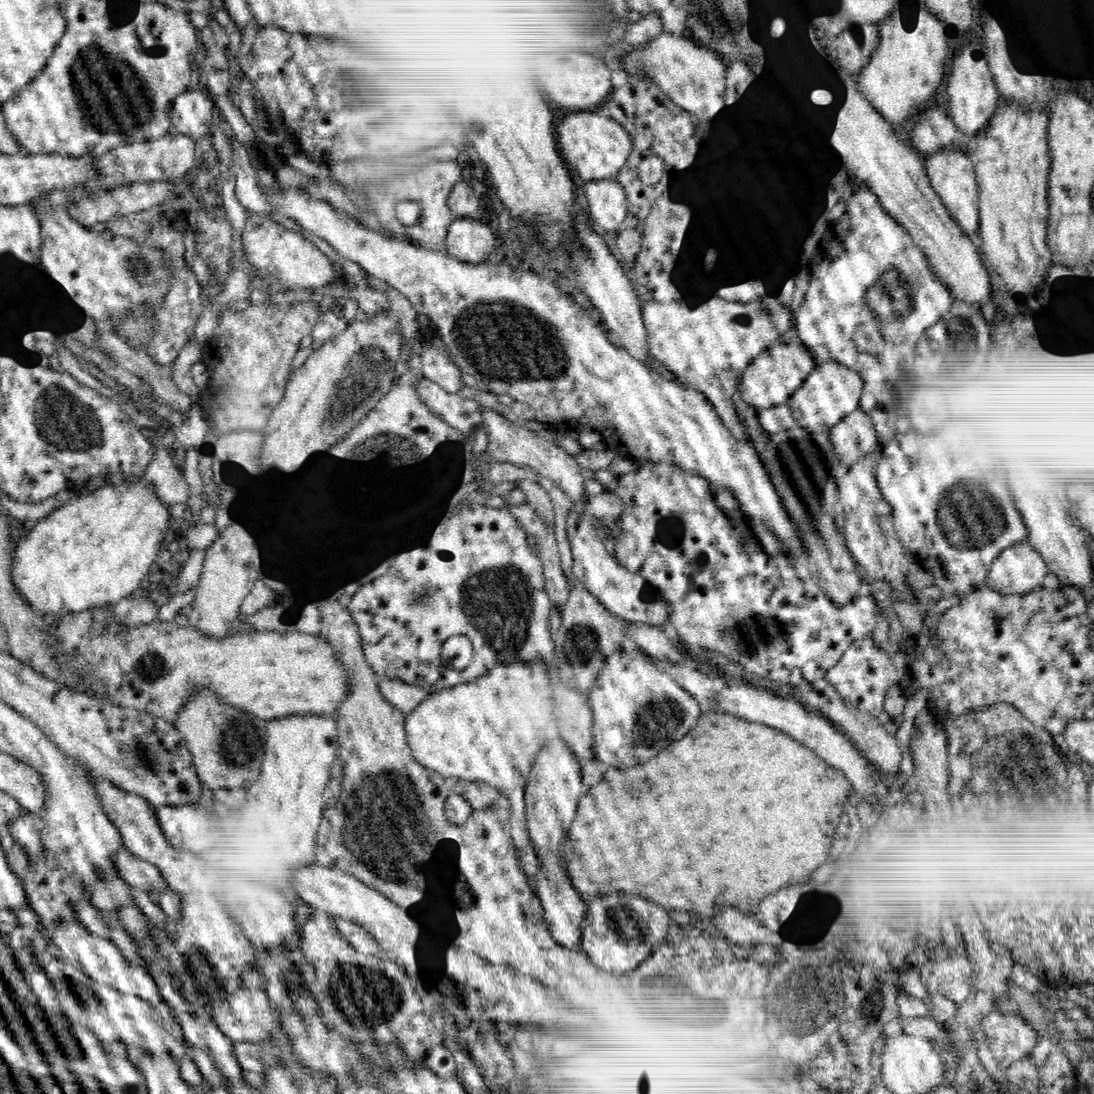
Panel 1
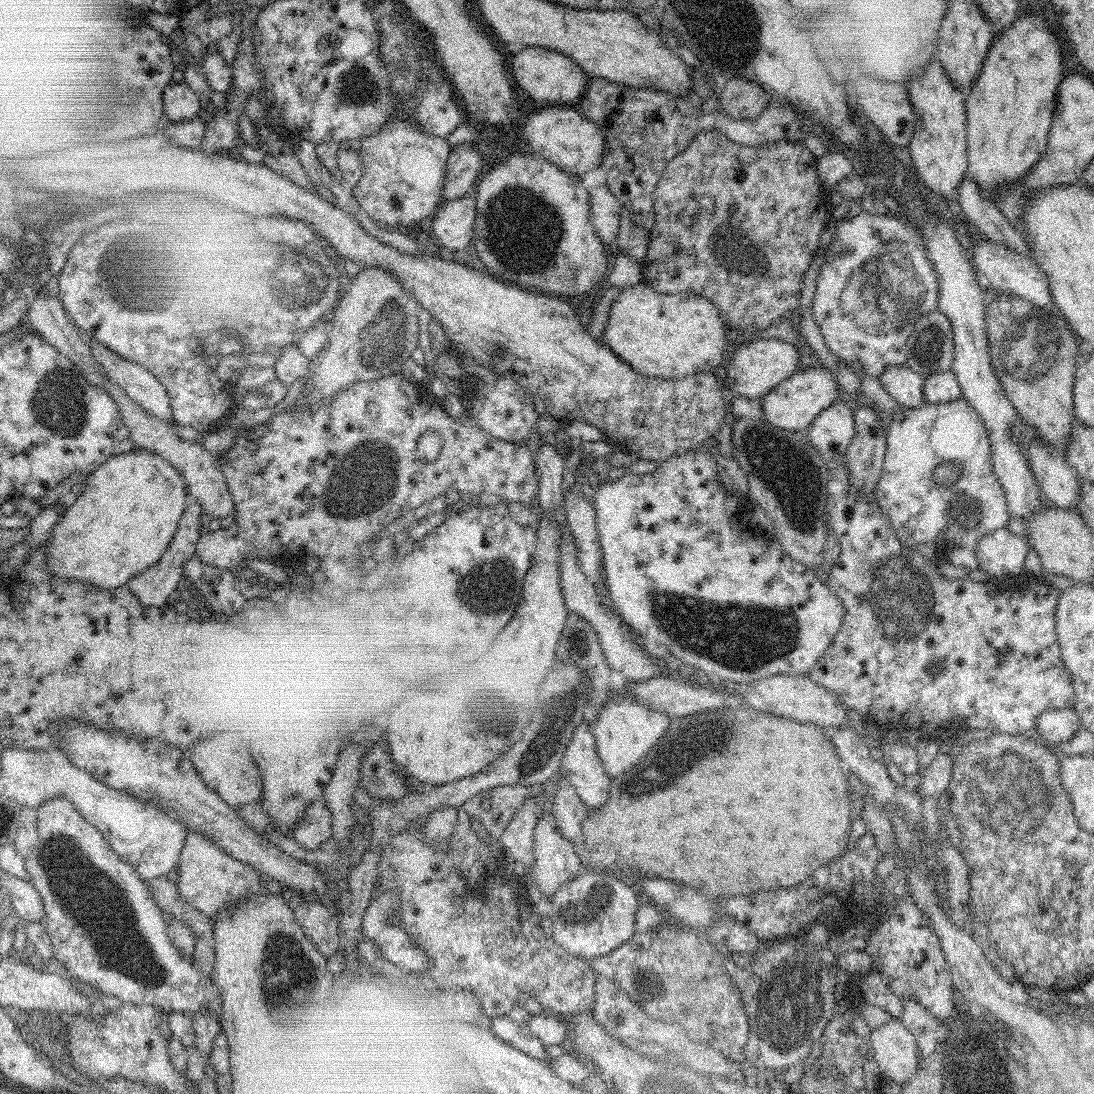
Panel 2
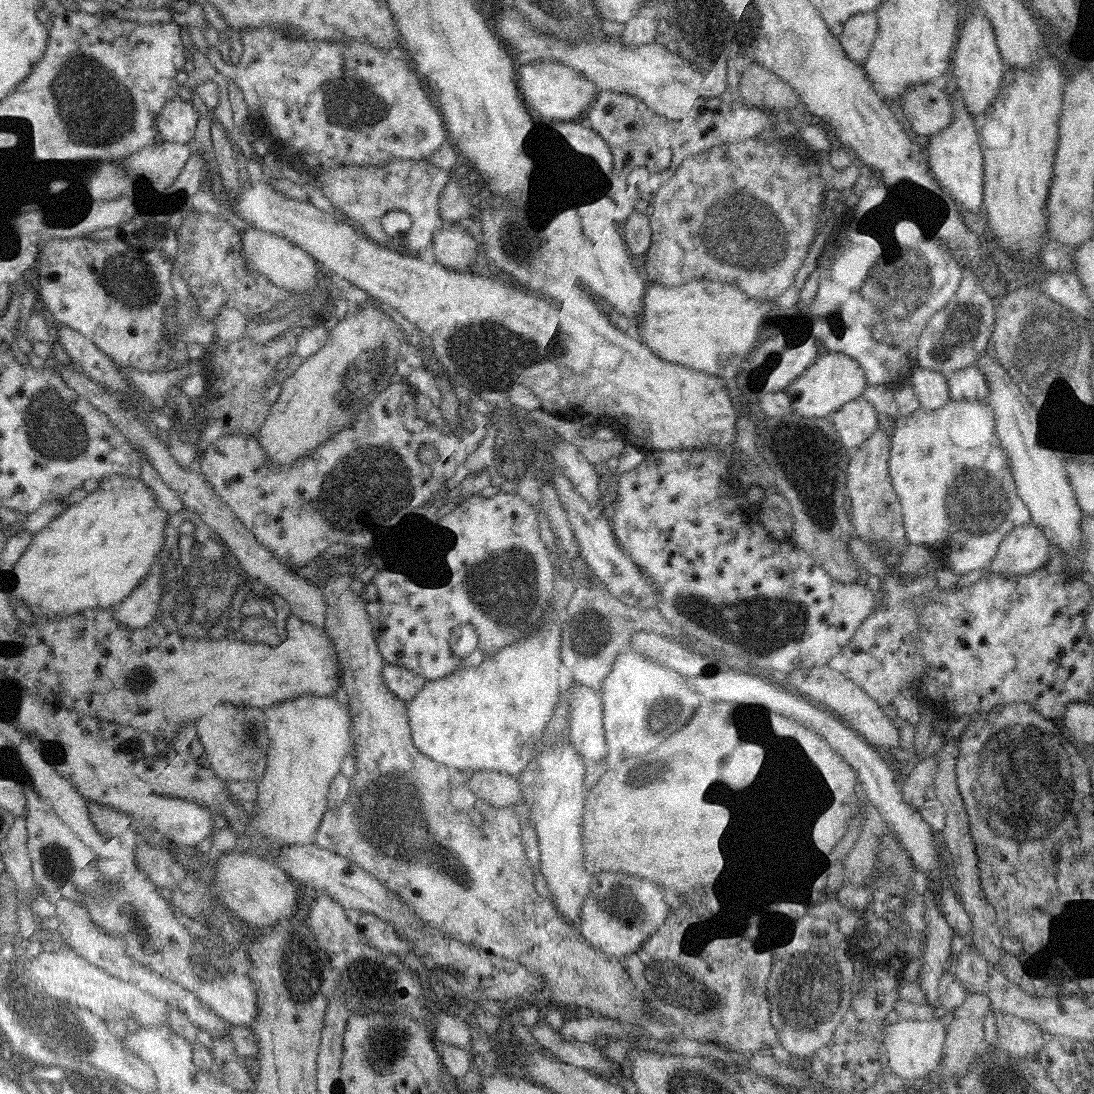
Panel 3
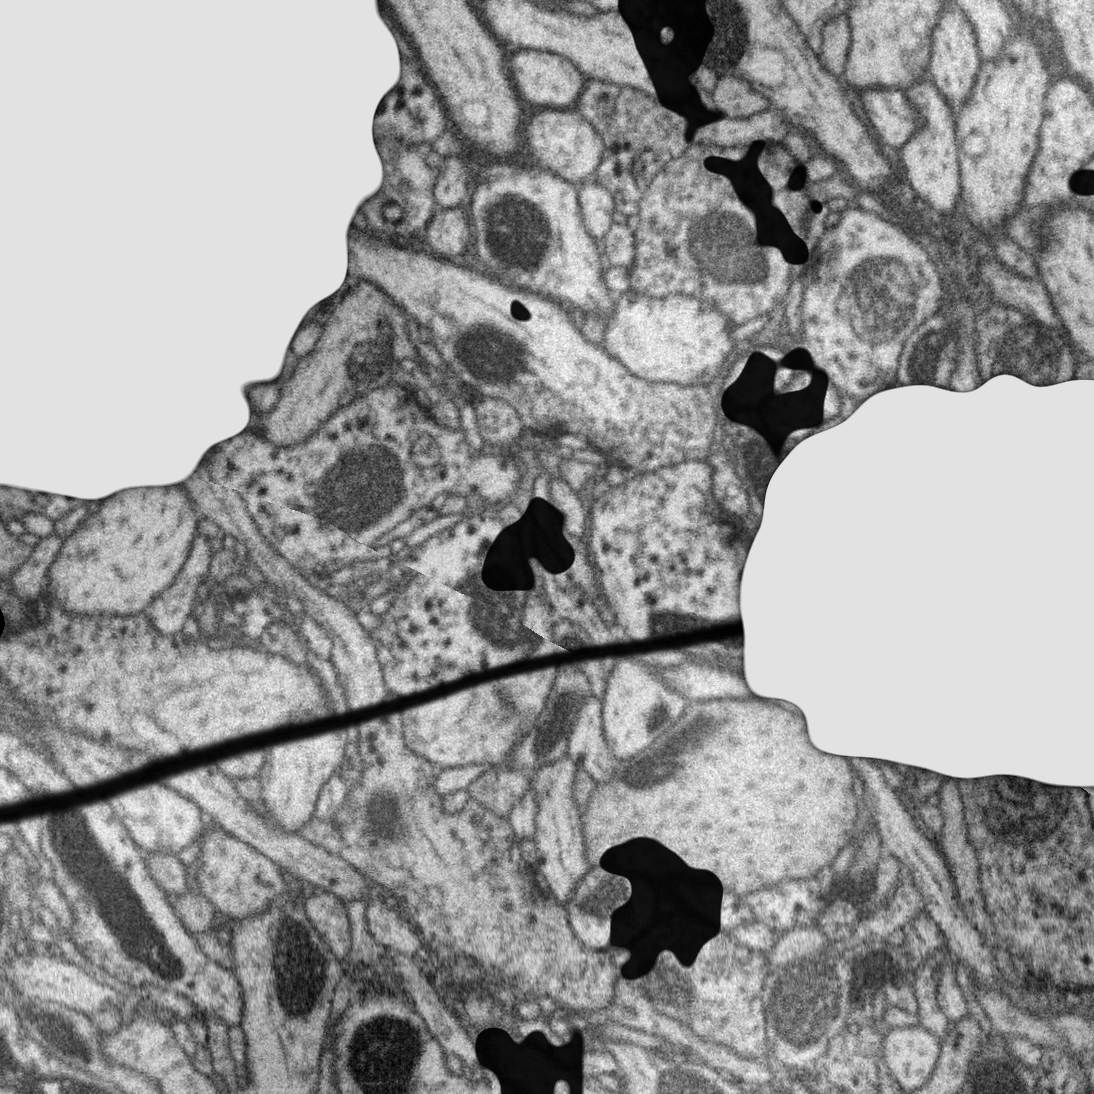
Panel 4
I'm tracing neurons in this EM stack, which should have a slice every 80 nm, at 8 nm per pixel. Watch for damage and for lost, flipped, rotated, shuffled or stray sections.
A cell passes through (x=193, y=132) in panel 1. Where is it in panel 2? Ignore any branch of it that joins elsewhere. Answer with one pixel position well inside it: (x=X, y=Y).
(x=181, y=102)

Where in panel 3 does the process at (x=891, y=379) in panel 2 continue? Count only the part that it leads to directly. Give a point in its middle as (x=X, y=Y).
(x=932, y=388)

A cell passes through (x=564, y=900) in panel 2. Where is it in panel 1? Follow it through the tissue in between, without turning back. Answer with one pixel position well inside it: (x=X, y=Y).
(x=620, y=931)

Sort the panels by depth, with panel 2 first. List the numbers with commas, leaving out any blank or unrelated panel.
2, 4, 3, 1

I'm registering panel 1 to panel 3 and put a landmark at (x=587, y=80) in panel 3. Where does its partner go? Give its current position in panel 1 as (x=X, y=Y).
(x=596, y=68)

